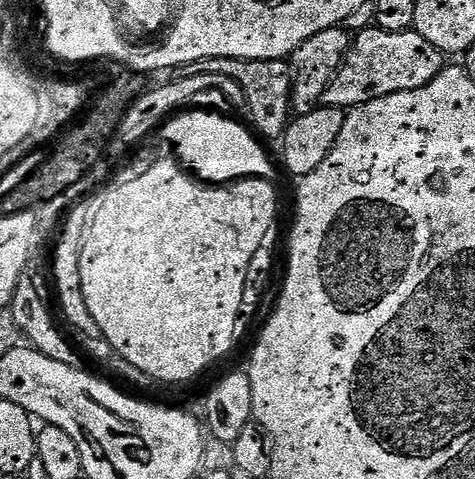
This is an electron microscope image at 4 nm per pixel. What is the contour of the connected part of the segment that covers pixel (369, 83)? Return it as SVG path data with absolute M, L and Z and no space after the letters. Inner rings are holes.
M375 25L369 27L369 31L351 40L344 63L326 89L323 106L351 109L378 97L390 97L399 91L422 89L422 85L430 85L430 81L434 81L434 77L444 70L444 52L434 49L434 45L430 45L430 41L426 41L426 37L416 30L390 33Z

